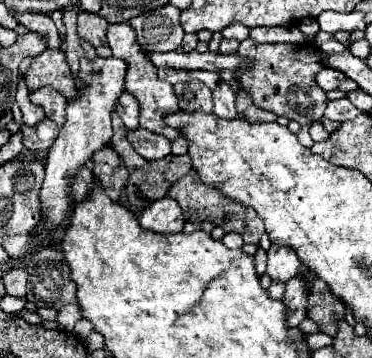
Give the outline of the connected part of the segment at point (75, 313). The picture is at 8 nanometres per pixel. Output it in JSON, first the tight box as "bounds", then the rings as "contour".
{"bounds":[57,302,81,332],"contour":[[[77,302],[67,304],[65,308],[61,308],[59,318],[57,318],[59,328],[61,328],[61,330],[65,330],[65,332],[71,332],[77,320],[81,320],[81,308],[79,308],[79,304],[77,304]]]}

